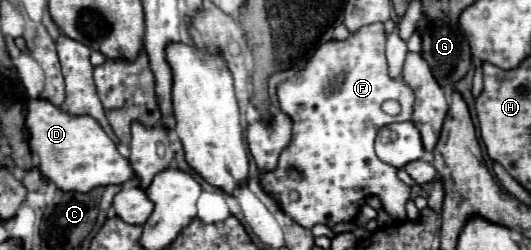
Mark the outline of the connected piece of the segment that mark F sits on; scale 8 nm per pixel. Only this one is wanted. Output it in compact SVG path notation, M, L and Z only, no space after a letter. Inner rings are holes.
M369 24L343 42L321 44L305 70L283 82L277 90L279 108L293 120L293 136L287 148L281 152L277 168L273 172L261 174L261 184L279 202L283 212L287 212L303 228L313 228L315 224L325 224L331 228L339 222L351 222L357 218L355 210L359 210L361 202L369 196L379 196L385 212L393 220L407 218L405 202L409 200L409 186L397 178L397 168L377 158L373 148L377 130L381 126L411 120L415 100L413 90L405 82L389 78L385 40L387 36L383 34L383 24ZM387 100L397 100L401 104L401 112L397 116L383 112L381 106Z

